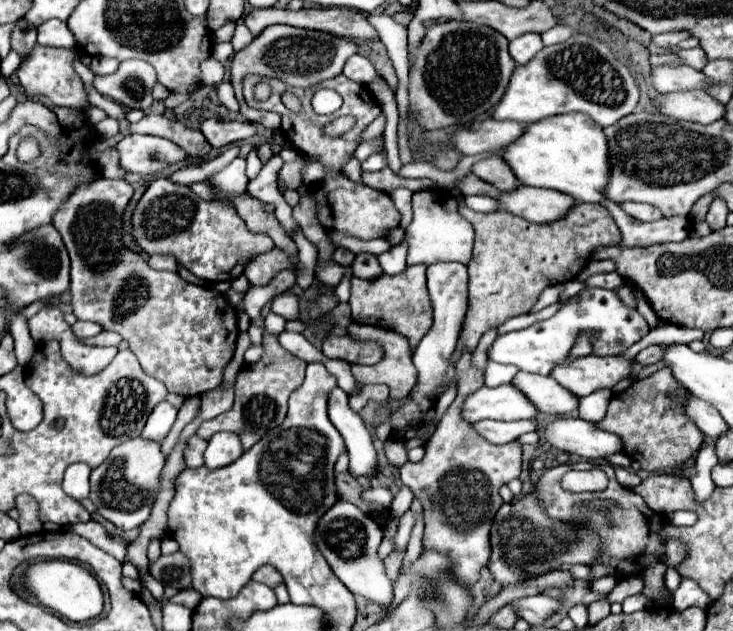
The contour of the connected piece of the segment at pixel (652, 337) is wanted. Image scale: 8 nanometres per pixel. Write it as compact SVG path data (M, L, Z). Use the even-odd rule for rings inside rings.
M666 323L662 327L651 329L640 342L632 344L632 346L630 346L624 354L620 354L620 356L622 356L622 358L634 358L640 350L644 350L644 348L653 344L689 344L693 340L702 340L703 336L704 333L700 329L690 329L684 326Z

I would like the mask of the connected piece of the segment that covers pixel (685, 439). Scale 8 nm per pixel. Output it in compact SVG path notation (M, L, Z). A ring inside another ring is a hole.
M662 368L648 378L634 380L624 392L612 396L604 420L596 426L620 436L624 454L642 462L644 472L672 472L692 458L704 440L704 434L684 414L682 396L678 392L682 392L682 384L674 380L670 370Z

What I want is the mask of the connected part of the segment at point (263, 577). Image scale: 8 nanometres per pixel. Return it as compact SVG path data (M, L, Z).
M264 564L262 568L258 568L258 570L254 572L252 580L262 582L262 584L266 584L266 586L270 586L270 588L276 588L278 584L284 584L284 580L280 578L278 570L276 570L272 564Z

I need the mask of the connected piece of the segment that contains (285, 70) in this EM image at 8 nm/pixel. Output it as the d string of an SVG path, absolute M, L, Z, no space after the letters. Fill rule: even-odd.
M268 26L258 38L252 40L244 50L236 52L232 62L230 62L230 72L232 72L232 86L236 92L236 100L240 104L240 114L252 122L261 124L270 130L279 129L281 117L274 112L264 110L252 110L246 106L242 98L242 80L246 74L260 74L268 78L282 78L286 84L294 88L310 88L322 80L334 78L342 74L344 62L358 52L358 46L346 38L336 38L334 34L324 34L324 32L314 32L314 30L304 30L304 28L292 28L292 26Z

